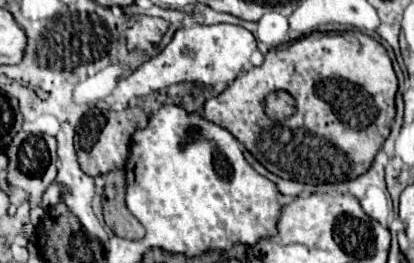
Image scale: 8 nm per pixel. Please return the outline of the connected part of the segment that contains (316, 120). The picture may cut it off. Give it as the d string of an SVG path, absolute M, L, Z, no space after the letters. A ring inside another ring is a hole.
M344 31L344 33L310 33L300 37L284 47L274 47L266 53L260 67L242 71L234 83L226 87L216 97L210 97L204 103L204 117L232 131L236 139L274 175L284 179L294 179L300 183L320 185L320 183L342 183L352 181L364 175L384 141L390 135L390 127L396 117L396 93L398 79L388 57L388 51L370 35L362 31ZM272 91L290 91L296 99L296 115L286 119L280 125L274 125L272 119L262 109L262 99Z

